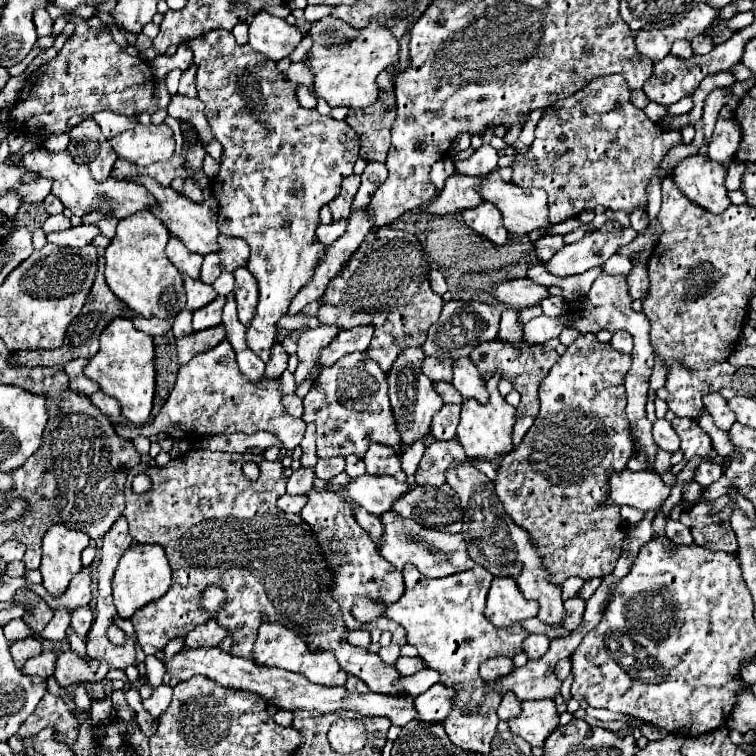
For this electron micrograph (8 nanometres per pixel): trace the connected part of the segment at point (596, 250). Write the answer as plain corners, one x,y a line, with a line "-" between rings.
633,227
625,229
621,235
617,233
605,233
605,231
593,231
587,233
581,241
565,245
561,251
557,251
547,263
547,271
555,277
569,277
585,273
591,267
597,267
605,263
621,245
629,245
637,237
637,231

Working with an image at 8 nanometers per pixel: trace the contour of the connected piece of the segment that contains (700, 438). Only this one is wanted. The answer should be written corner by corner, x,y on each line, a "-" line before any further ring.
675,417
671,425
677,431
677,435
681,437
681,451
683,451
685,459
709,455
709,451
713,449
711,437
693,419

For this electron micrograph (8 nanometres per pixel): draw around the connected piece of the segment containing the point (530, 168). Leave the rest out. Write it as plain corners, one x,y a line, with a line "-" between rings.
607,75
593,79
585,89
557,101
555,107
545,111
537,123
531,151
527,155
517,155
513,165
513,183
519,187
541,187
547,193
551,225
573,219
583,211
595,209
597,205
631,215
635,209
645,209
647,183
657,175
667,151
681,143
681,131
665,129
663,125
649,121
647,115
629,101
629,87
621,75

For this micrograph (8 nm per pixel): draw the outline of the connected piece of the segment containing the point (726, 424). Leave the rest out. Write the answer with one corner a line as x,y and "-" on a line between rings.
709,393
703,397
705,409
711,413
715,425
723,431
729,431
729,427
737,421
737,417
733,415
733,411
727,407
727,401
719,395
719,393

